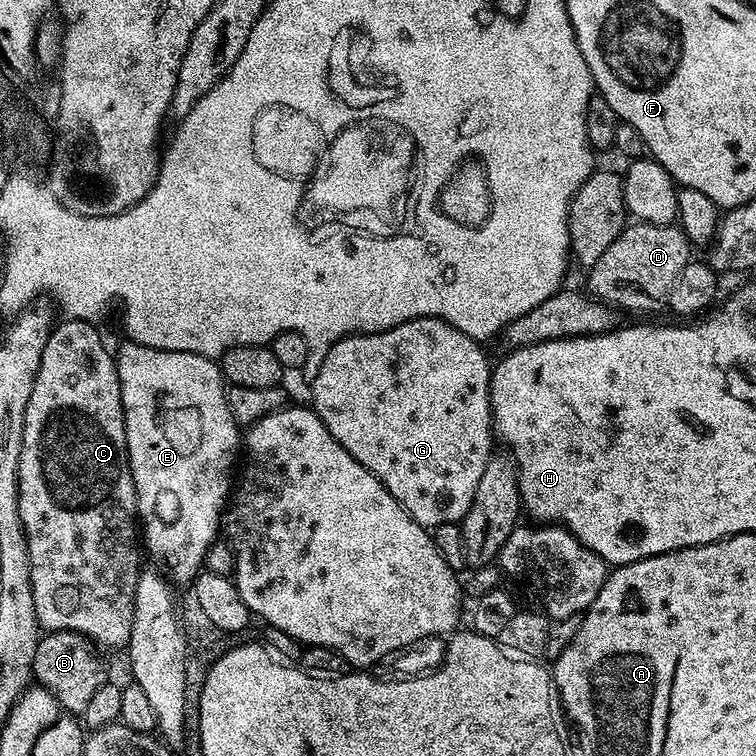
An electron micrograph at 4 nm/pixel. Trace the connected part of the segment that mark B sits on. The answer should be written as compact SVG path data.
M48 632L41 635L38 650L34 654L32 674L35 683L51 694L64 707L65 712L83 717L87 703L94 690L106 683L104 664L96 660L97 649L84 636L77 632Z

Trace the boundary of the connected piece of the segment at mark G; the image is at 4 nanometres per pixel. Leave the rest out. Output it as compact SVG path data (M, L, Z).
M419 316L413 320L402 322L393 328L387 328L384 332L362 332L353 334L351 336L344 336L341 340L337 340L332 345L330 351L324 355L323 362L320 363L318 374L311 377L310 384L312 384L312 401L311 407L318 414L318 418L322 418L322 422L326 426L326 430L330 430L330 434L334 434L334 438L348 453L356 459L359 464L366 466L366 470L370 470L370 474L374 474L374 478L378 478L378 482L382 482L382 486L386 486L386 490L390 490L390 494L397 500L397 502L410 513L413 518L419 522L424 528L434 530L443 524L460 524L464 519L466 510L470 510L470 502L474 502L474 490L478 490L478 481L482 479L482 470L486 470L486 462L488 457L493 455L494 448L492 448L492 440L494 444L494 433L492 431L492 369L493 365L488 364L488 356L483 352L481 345L477 341L472 340L466 334L462 334L462 330L458 330L454 326L450 326L444 320L440 320L436 316Z

